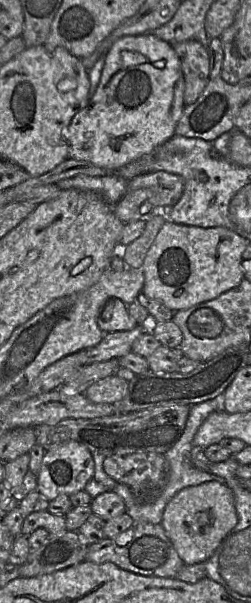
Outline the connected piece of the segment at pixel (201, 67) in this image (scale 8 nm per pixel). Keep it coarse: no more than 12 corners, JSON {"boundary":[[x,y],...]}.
{"boundary":[[195,40],[170,44],[181,62],[184,103],[209,82],[210,58]]}

